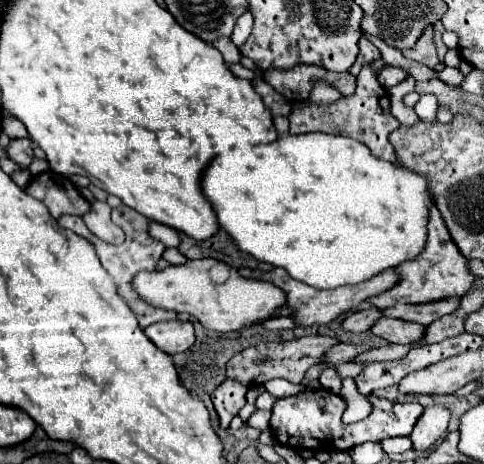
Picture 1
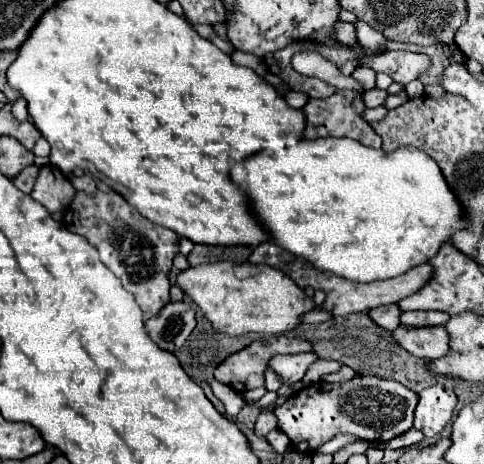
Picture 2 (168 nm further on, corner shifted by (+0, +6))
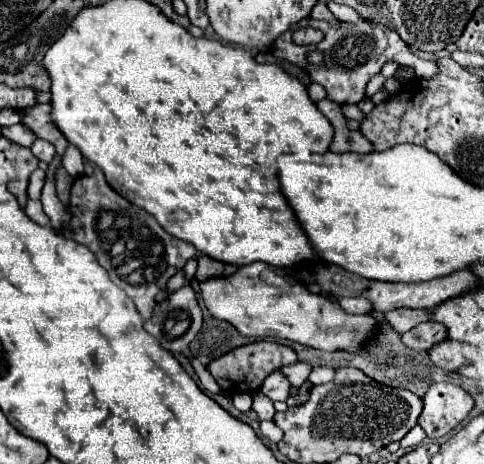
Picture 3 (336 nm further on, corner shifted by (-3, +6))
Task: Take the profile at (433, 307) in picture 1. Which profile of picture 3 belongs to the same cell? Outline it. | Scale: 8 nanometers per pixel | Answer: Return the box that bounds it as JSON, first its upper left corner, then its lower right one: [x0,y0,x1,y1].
[402,322,446,350]

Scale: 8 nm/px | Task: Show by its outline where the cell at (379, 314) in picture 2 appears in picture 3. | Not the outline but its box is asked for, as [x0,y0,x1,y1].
[384,308,428,334]

